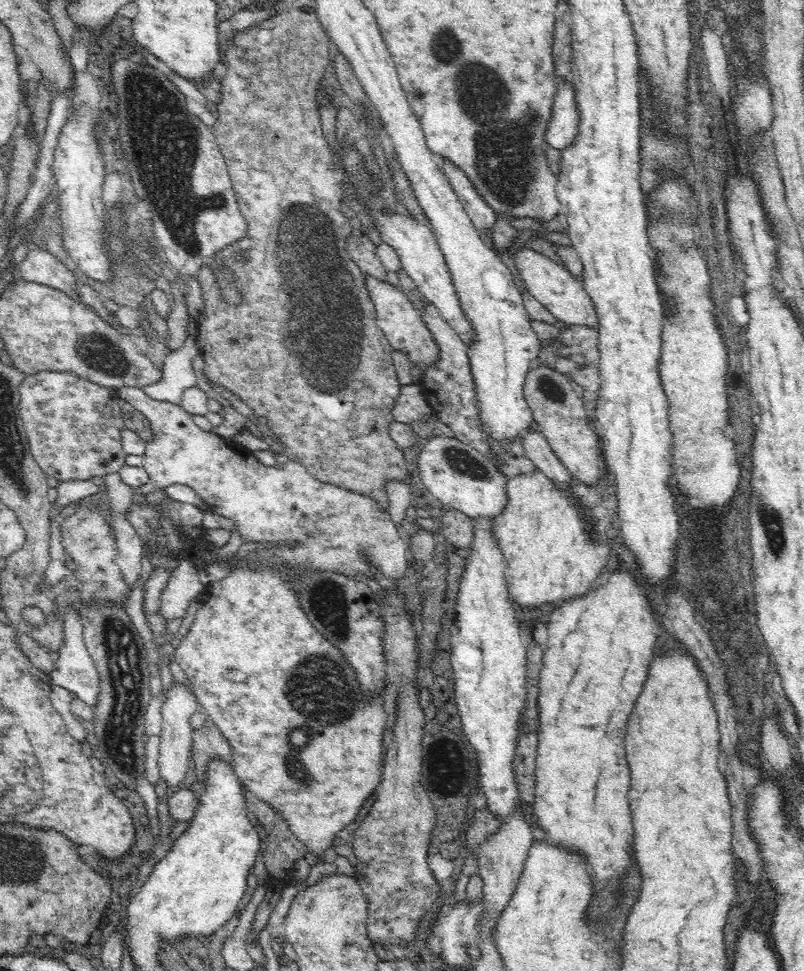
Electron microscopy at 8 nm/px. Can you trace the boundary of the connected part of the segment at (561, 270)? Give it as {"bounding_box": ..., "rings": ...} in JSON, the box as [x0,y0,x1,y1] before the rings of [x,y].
{"bounding_box":[513,247,599,325],"rings":[[[522,247],[513,256],[515,264],[526,290],[541,302],[558,320],[566,322],[568,325],[588,325],[599,324],[592,299],[585,291],[583,283],[577,277],[568,272],[568,269],[556,263],[536,250]]]}

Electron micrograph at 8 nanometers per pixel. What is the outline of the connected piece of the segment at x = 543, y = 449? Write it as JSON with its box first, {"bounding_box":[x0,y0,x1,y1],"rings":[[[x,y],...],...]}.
{"bounding_box":[522,431,572,489],"rings":[[[530,431],[522,436],[522,445],[525,449],[525,455],[544,472],[546,477],[552,479],[556,485],[567,489],[567,484],[572,476],[564,463],[553,452],[548,444],[548,439],[540,431]]]}

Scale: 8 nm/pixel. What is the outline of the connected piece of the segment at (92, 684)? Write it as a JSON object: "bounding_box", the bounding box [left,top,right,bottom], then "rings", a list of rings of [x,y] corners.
{"bounding_box":[48,604,101,707],"rings":[[[68,604],[63,622],[65,623],[64,637],[66,637],[66,642],[62,646],[60,657],[54,662],[56,670],[48,674],[51,678],[51,685],[68,690],[88,706],[94,707],[101,694],[101,678],[98,674],[98,669],[95,667],[94,659],[92,659],[92,655],[90,655],[90,651],[88,651],[86,643],[84,643],[82,613],[79,613],[78,609],[74,608],[72,604]]]}

